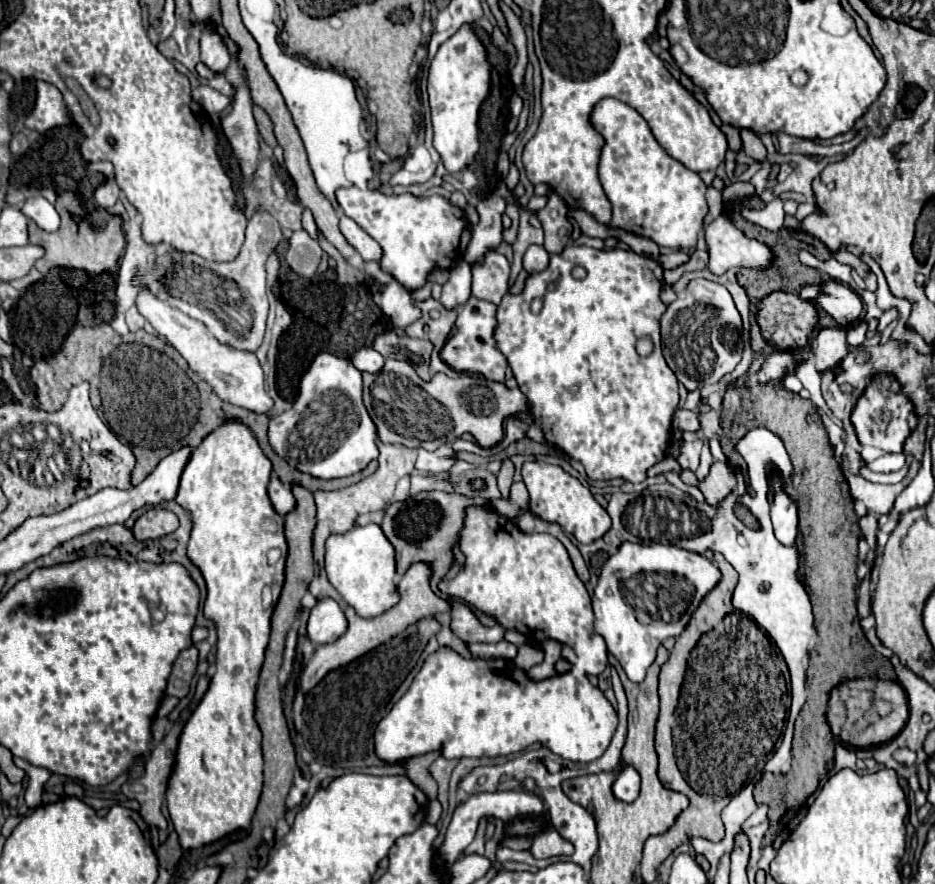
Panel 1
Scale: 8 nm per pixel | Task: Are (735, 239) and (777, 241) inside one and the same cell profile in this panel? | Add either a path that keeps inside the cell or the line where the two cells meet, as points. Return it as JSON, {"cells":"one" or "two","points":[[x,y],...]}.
{"cells":"two","points":[[725,214],[743,234],[746,234],[750,239],[766,244],[771,249],[773,261],[768,267],[762,268]]}

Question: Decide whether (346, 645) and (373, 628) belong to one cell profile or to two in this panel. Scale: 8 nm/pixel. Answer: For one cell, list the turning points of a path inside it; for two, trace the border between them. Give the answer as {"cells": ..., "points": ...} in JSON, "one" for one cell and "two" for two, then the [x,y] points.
{"cells":"one","points":[[359,637]]}

